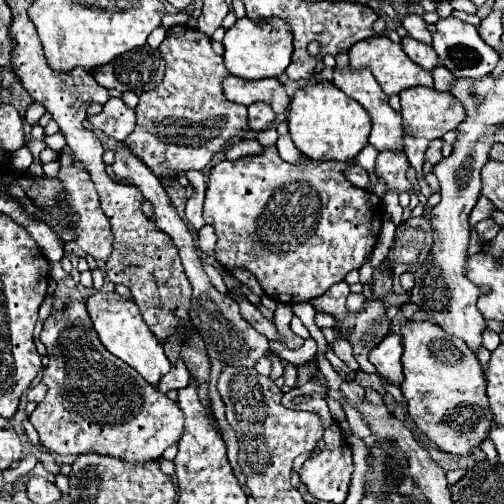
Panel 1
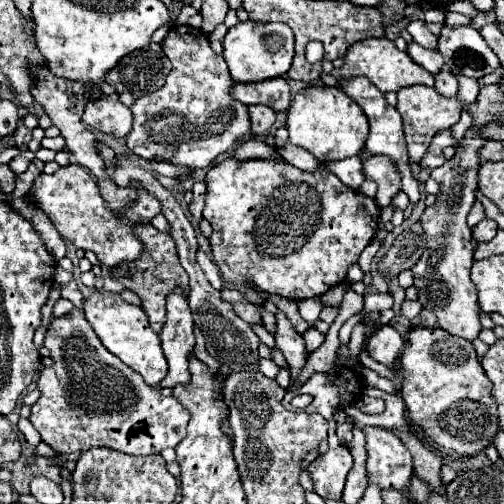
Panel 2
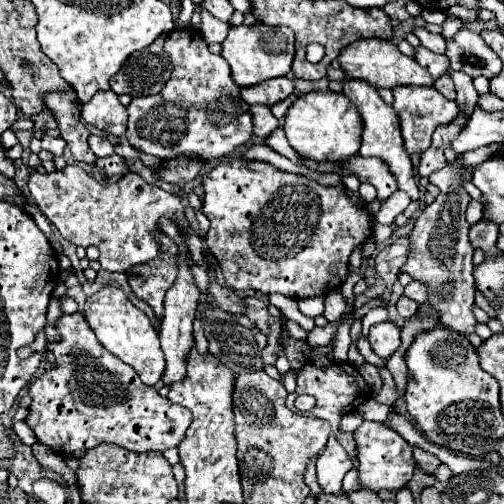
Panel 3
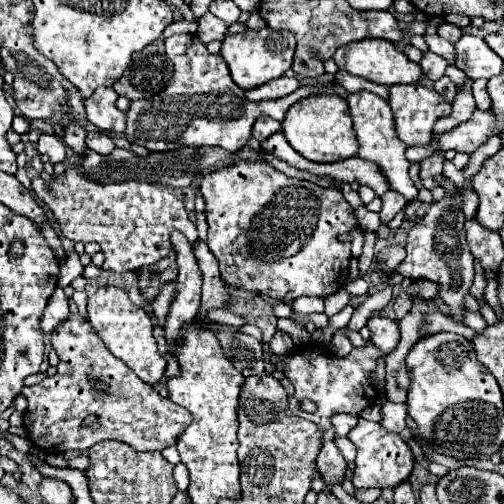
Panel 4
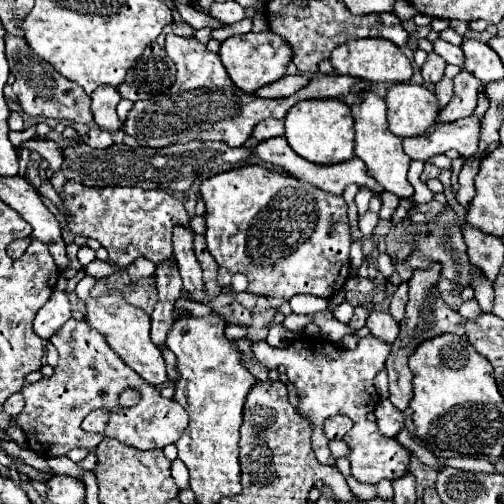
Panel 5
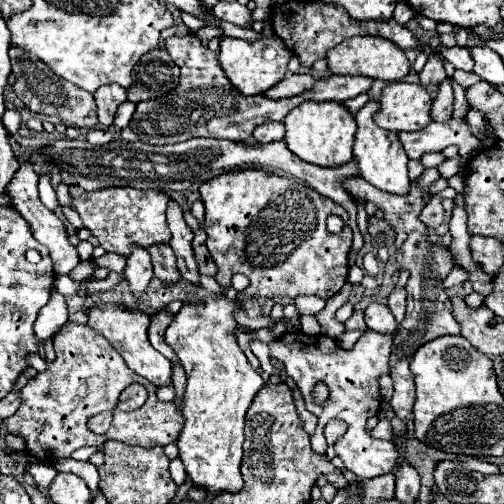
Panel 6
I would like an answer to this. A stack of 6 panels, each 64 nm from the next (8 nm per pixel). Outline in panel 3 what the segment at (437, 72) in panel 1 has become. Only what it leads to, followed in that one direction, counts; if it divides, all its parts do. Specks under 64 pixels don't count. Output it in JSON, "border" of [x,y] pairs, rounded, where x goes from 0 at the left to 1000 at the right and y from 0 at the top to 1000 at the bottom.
{"border":[[[889,147],[873,151],[873,155],[861,163],[861,175],[891,198],[905,198],[905,175],[901,175],[901,163],[897,163],[897,155],[893,155]]]}

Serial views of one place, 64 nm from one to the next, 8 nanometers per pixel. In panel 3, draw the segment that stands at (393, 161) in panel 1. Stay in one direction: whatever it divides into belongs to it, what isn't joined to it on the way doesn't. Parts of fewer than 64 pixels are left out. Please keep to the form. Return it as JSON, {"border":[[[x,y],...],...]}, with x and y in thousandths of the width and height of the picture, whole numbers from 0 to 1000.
{"border":[[[702,310],[687,317],[687,329],[694,341],[702,341],[714,361],[734,361],[750,377],[750,401],[770,397],[790,373],[786,373],[786,353],[778,341],[770,341],[770,329],[746,313],[718,313]]]}

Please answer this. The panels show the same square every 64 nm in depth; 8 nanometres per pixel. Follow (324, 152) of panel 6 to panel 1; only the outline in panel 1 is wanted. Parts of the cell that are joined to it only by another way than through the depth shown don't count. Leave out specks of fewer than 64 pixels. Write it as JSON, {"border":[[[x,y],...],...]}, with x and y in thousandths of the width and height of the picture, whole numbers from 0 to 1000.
{"border":[[[623,163],[587,179],[571,222],[575,274],[619,317],[690,317],[730,286],[738,238],[730,222],[659,163]]]}

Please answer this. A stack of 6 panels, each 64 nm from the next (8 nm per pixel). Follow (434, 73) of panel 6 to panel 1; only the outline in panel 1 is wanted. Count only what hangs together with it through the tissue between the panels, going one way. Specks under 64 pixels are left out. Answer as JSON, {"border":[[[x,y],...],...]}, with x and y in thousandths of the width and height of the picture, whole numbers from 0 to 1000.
{"border":[[[802,71],[794,87],[798,87],[798,99],[813,111],[813,119],[833,127],[837,135],[857,139],[869,127],[869,111],[853,87],[841,87],[833,79],[825,83],[825,79],[817,79],[817,71]]]}

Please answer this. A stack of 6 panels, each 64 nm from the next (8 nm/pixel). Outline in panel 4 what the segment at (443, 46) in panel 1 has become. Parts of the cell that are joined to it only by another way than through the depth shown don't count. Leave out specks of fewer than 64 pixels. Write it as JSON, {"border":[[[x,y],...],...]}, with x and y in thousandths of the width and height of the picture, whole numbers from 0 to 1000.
{"border":[[[921,63],[897,91],[905,95],[901,127],[921,139],[929,155],[972,159],[976,151],[988,151],[996,143],[996,119],[956,75]]]}

